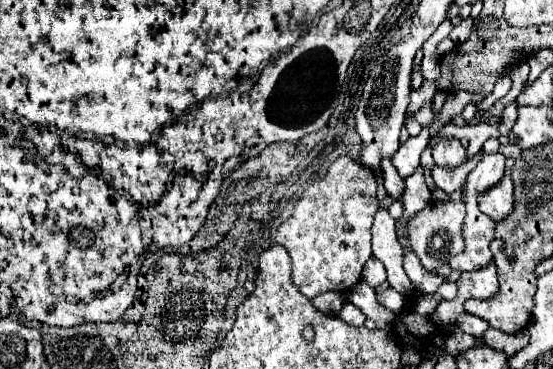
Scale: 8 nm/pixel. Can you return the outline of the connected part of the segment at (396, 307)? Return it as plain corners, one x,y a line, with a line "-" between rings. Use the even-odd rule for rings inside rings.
387,288
387,290
383,290
383,292
377,292
375,296
377,296
377,302
383,304
383,306
385,306
387,310
391,310
391,312
401,312
401,310
405,308
405,296
399,294
399,292
393,290
393,288

